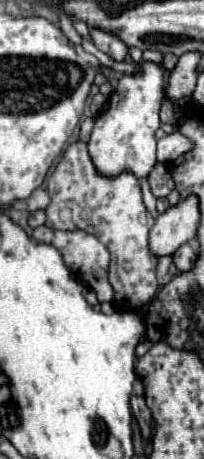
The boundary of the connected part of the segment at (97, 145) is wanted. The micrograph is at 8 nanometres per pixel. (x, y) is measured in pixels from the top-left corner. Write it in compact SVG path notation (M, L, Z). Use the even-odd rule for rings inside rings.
M143 62L141 74L123 76L117 90L109 96L107 112L101 112L95 120L93 134L87 142L91 162L101 176L115 178L123 172L131 172L135 178L145 178L155 160L155 130L161 126L159 108L165 98L163 70L155 62Z

